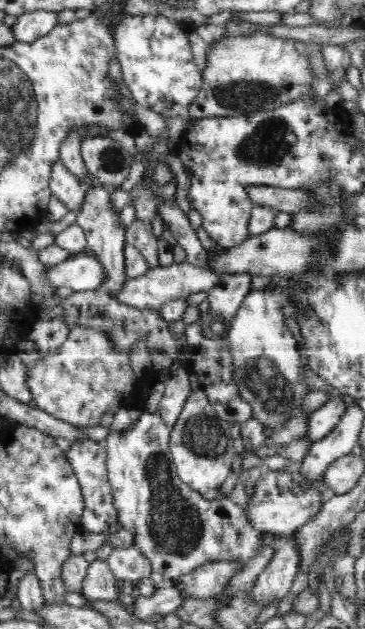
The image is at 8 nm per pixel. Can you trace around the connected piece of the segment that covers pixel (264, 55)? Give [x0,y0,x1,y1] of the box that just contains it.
[187,33,321,119]

